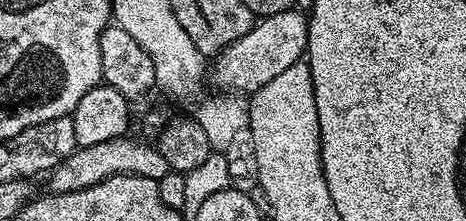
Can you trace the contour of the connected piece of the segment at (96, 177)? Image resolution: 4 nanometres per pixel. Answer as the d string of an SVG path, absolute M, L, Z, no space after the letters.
M125 136L106 140L102 144L79 147L70 157L59 162L50 171L46 178L47 189L54 194L65 194L66 192L78 192L82 188L90 188L115 174L137 174L155 179L168 174L169 168L166 160L155 145L139 146L138 143L131 142L130 139L131 137Z

